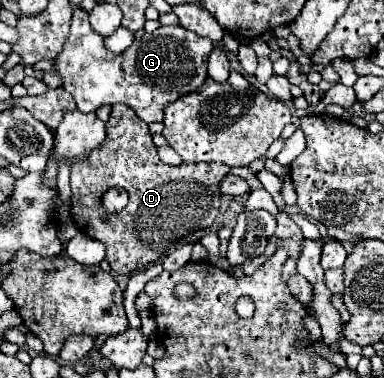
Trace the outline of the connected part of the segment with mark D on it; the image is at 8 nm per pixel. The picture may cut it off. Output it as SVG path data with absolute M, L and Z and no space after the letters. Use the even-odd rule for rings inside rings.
M115 104L109 120L105 122L107 138L101 146L91 150L87 158L73 162L71 166L71 220L77 230L89 238L95 238L107 248L107 262L115 274L131 274L147 264L157 262L175 242L187 238L197 230L207 230L215 224L215 218L221 208L221 180L229 174L227 164L217 162L197 162L197 164L181 164L167 166L157 156L157 146L151 140L151 132L147 122L137 118L137 114L123 104ZM107 188L125 188L129 192L129 204L119 214L109 214L101 206L101 196Z

